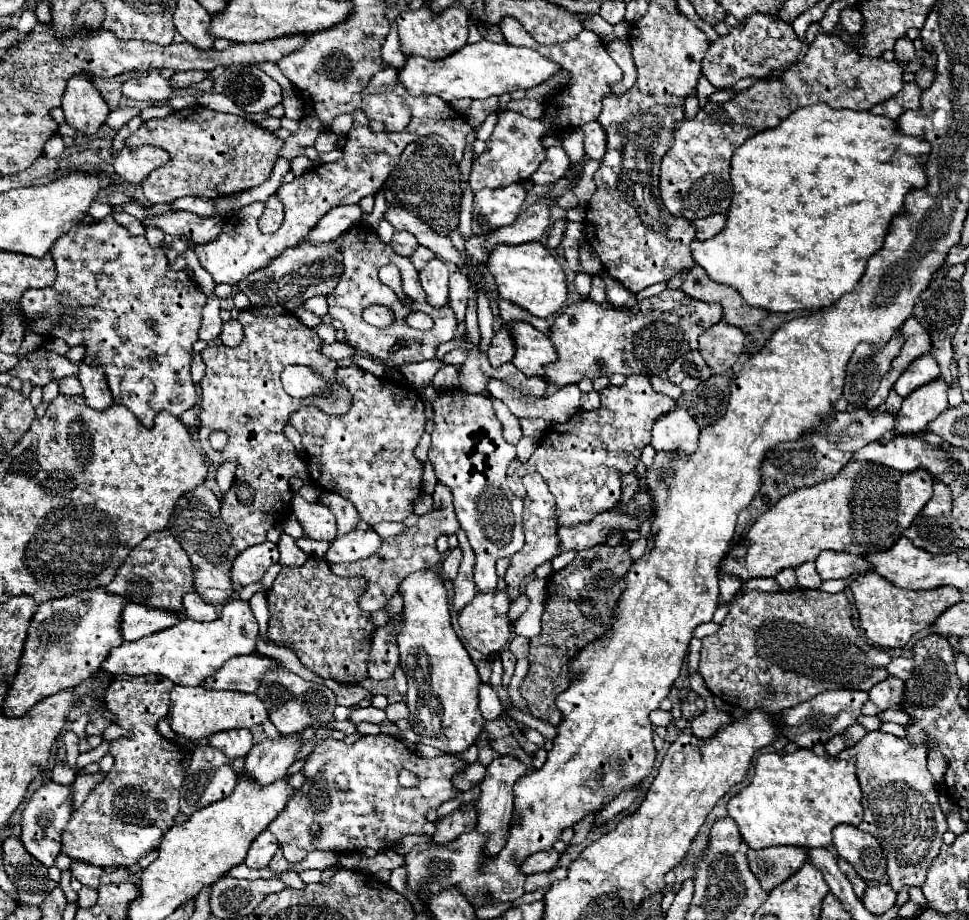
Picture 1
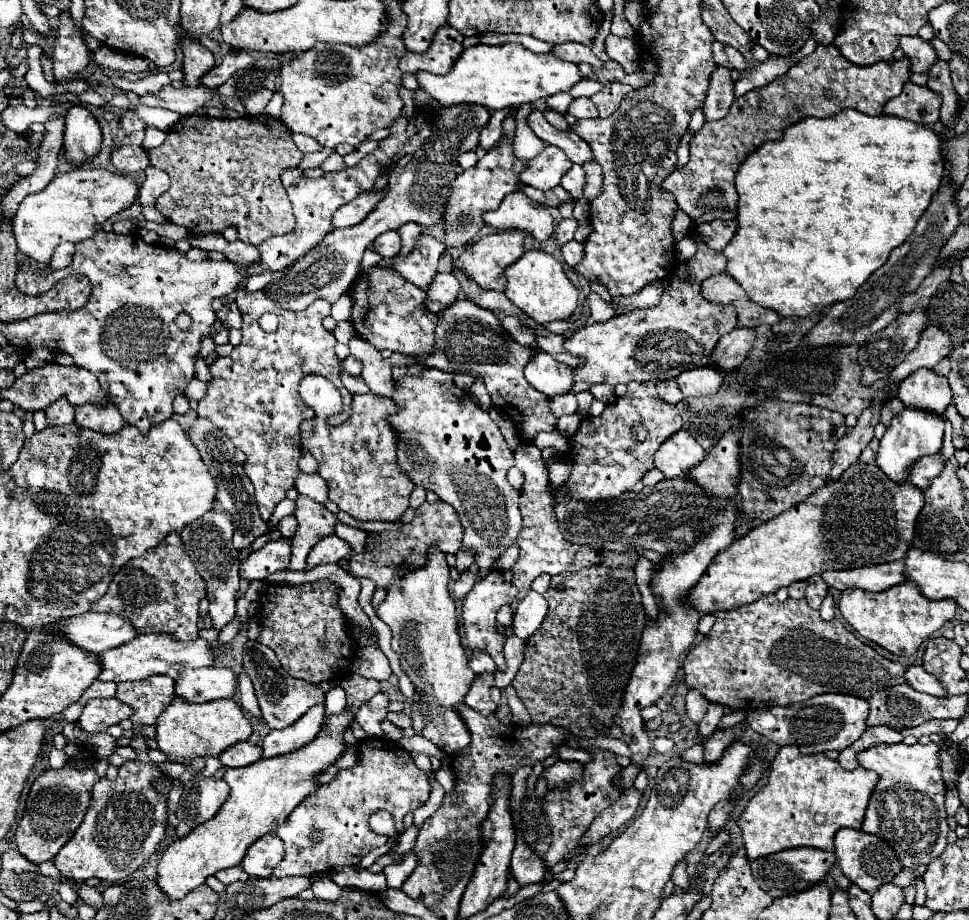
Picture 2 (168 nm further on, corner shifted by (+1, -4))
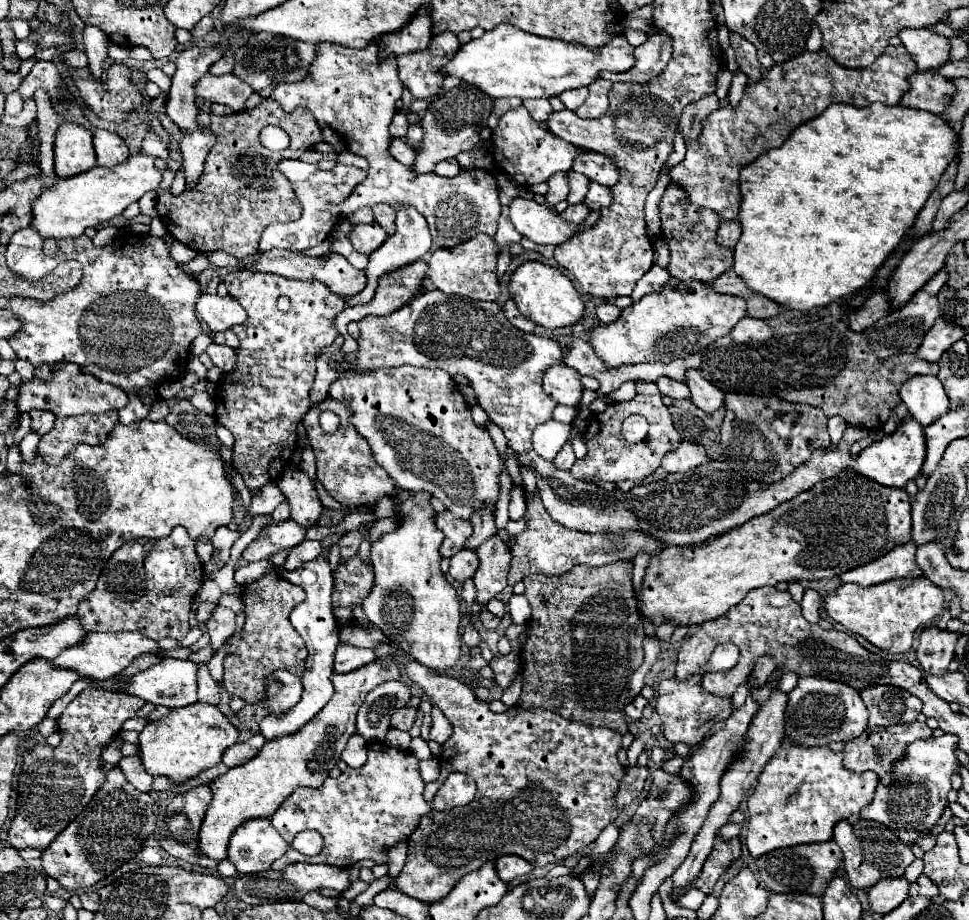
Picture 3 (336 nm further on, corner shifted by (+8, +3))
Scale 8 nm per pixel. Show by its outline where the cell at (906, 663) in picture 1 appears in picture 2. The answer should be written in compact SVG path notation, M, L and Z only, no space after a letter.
M921 665L907 667L903 677L905 677L907 685L911 685L915 691L923 691L923 693L937 695L937 697L943 697L945 695L945 687L933 675L929 675Z

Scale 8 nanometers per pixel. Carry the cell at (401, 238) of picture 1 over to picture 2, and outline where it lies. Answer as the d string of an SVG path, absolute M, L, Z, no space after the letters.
M389 231L383 233L381 237L377 237L377 241L373 241L373 249L381 255L381 257L395 257L401 249L401 237L397 231Z

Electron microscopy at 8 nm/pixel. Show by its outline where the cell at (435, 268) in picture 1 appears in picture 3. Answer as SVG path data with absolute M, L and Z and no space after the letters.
M400 204L396 212L396 232L370 254L368 282L376 284L382 274L398 270L422 258L432 246L426 218L410 204Z

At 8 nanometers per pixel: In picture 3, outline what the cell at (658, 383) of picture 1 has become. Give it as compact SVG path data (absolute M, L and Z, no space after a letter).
M658 378L656 386L662 394L666 394L670 398L678 398L678 400L690 400L692 398L688 386L682 382L674 382L672 378Z

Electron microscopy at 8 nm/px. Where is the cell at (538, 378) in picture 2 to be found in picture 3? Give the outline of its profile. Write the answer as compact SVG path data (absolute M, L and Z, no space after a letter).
M552 366L544 374L544 392L558 404L578 406L584 386L580 382L580 374L568 366Z

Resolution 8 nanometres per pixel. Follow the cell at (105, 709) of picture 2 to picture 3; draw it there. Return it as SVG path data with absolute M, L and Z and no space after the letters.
M86 688L58 718L60 746L52 748L48 744L36 744L32 750L24 752L24 770L18 778L16 816L8 830L8 840L16 850L44 850L84 810L106 780L106 774L100 770L104 766L102 748L118 736L122 724L128 718L134 718L144 704L146 702L140 698L124 692Z

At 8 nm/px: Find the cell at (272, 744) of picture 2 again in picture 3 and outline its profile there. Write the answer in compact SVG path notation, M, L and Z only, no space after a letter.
M324 538L322 540L322 554L318 558L314 558L312 562L306 562L306 566L300 566L294 572L286 572L286 570L278 570L282 574L282 578L302 586L306 590L306 600L302 604L298 604L292 612L290 612L290 622L292 626L298 630L298 634L304 638L306 648L310 652L308 662L306 662L306 672L302 676L302 684L304 684L304 694L302 700L292 706L290 710L282 712L282 714L268 714L262 722L260 722L260 732L266 736L266 740L272 740L276 736L286 736L286 734L294 734L298 732L304 724L308 724L330 700L330 696L334 694L330 676L332 676L332 662L334 662L334 650L340 642L338 638L338 626L334 622L332 616L332 570L328 566L328 552L332 548L332 540Z

